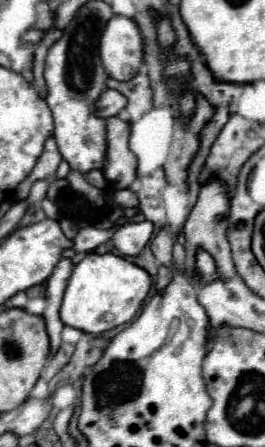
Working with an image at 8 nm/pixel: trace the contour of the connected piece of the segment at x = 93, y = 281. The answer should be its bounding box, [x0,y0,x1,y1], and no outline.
[60,252,152,334]

